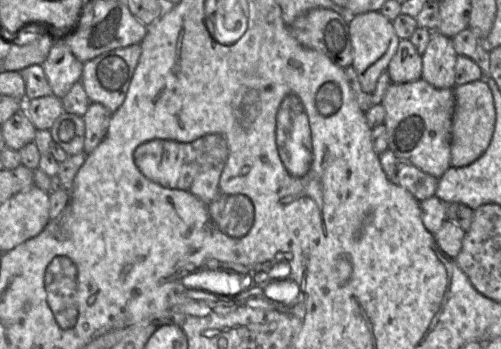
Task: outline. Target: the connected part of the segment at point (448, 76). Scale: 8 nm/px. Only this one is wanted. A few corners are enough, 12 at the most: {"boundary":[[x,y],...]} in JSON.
{"boundary":[[431,31],[421,79],[453,89],[457,53],[452,39]]}

